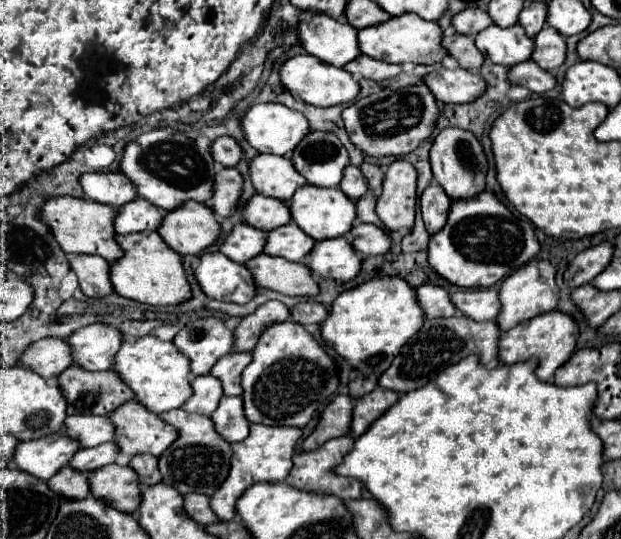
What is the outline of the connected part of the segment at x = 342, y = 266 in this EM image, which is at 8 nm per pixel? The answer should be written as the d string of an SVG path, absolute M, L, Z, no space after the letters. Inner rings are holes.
M346 237L326 239L316 245L318 247L314 247L308 259L312 273L320 275L322 279L336 279L340 283L352 281L360 273L362 257L354 251Z

